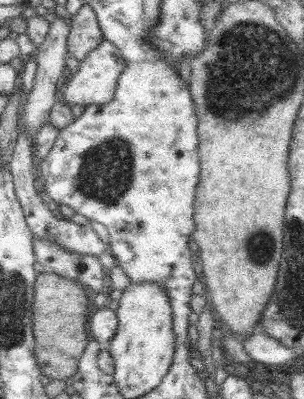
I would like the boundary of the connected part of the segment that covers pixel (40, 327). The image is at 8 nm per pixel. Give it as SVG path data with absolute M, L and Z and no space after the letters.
M42 272L34 284L33 304L32 330L37 366L49 380L67 381L76 373L88 342L85 332L88 300L84 286L63 275Z

